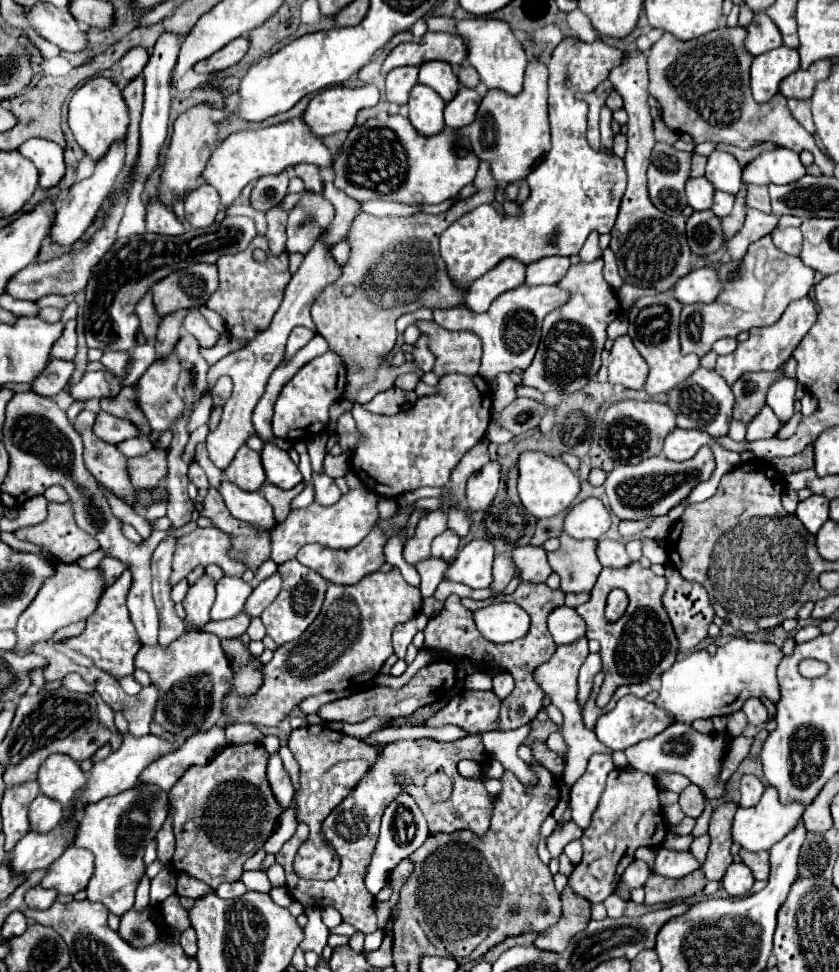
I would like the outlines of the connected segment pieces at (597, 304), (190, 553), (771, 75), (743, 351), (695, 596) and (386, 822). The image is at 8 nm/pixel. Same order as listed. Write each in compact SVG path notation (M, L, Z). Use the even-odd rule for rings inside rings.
M603 259L571 265L559 287L569 289L571 299L567 305L551 311L545 317L539 349L533 363L523 371L521 379L521 385L539 389L541 393L575 393L597 375L601 367L601 351L607 341L607 325L615 321L621 311L613 287L603 279Z
M215 527L195 529L193 533L179 537L173 553L173 573L169 577L169 585L173 587L175 583L179 583L197 565L209 565L209 563L221 565L225 575L241 577L245 567L229 559L227 555L229 545L231 545L231 537Z
M785 45L757 55L751 65L751 89L757 103L767 103L779 91L779 83L799 69L799 53Z
M805 297L801 301L793 301L793 305L789 305L785 309L783 317L775 325L761 327L761 329L751 329L749 339L739 343L735 353L717 357L715 371L727 381L727 385L733 385L741 375L745 375L749 371L777 371L777 369L781 369L785 365L785 361L797 349L801 339L807 335L811 325L815 323L815 315L817 315L817 309L815 309L815 305L809 297Z
M667 565L665 579L669 581L669 589L667 589L665 597L663 597L663 605L665 605L665 609L667 609L669 617L671 617L671 623L675 627L675 633L677 633L679 641L681 641L681 651L691 651L707 637L707 627L713 621L713 617L715 617L713 607L709 603L705 587L701 587L699 583L685 581L677 573L677 569L673 565Z
M403 793L401 797L397 797L397 801L393 801L385 809L379 841L377 841L377 847L375 847L375 851L371 855L371 863L367 867L367 873L365 873L365 885L367 885L369 893L377 895L387 885L391 871L403 859L407 859L415 849L419 849L425 843L427 837L429 837L429 829L427 829L427 823L425 823L425 817L423 817L421 809L417 807L417 803L409 795Z

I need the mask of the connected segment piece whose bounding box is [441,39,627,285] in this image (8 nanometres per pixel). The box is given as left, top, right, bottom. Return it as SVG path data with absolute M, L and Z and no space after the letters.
M563 39L555 47L547 65L553 149L527 175L531 195L521 205L521 217L501 217L493 205L481 205L457 219L441 235L441 257L455 283L471 285L507 257L513 257L523 265L551 255L571 257L579 253L591 231L611 233L627 185L625 165L623 159L609 157L589 147L585 139L587 103L575 95L595 91L623 59L625 53L621 49L609 47L603 41L583 43L579 39Z

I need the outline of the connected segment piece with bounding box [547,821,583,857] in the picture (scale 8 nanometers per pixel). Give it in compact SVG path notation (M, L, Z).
M571 821L565 823L565 829L555 829L555 831L551 833L551 837L547 839L547 845L549 845L549 853L551 853L551 857L559 857L559 855L563 853L565 845L567 845L569 841L573 841L573 839L579 839L581 835L583 835L583 831L577 829Z

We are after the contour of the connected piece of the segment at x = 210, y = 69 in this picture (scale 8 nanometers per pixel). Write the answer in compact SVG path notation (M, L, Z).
M237 37L237 41L231 41L229 45L225 45L225 49L219 49L217 53L213 53L213 57L199 61L193 69L197 73L207 73L207 75L215 73L215 71L223 71L223 69L239 63L247 51L249 51L249 39Z

